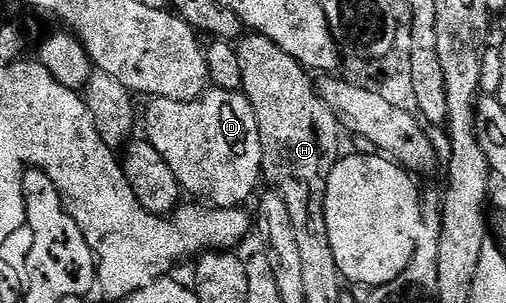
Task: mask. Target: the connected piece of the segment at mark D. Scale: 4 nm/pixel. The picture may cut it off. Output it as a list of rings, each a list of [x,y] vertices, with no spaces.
[[[209,87],[196,101],[172,101],[154,97],[148,104],[145,113],[143,109],[144,140],[149,141],[151,147],[159,151],[159,155],[163,155],[167,167],[171,167],[171,175],[175,175],[188,196],[189,193],[193,196],[190,198],[200,199],[218,209],[235,209],[244,206],[244,201],[258,192],[257,184],[263,181],[259,123],[244,92],[232,93]]]

